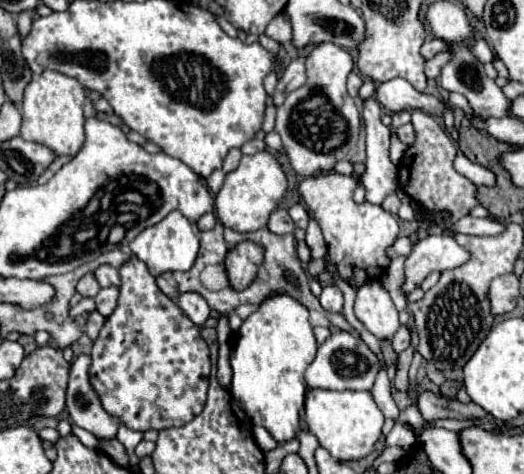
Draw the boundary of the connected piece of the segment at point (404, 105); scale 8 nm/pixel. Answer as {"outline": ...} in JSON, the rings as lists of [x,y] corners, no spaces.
{"outline":[[[391,79],[385,81],[381,85],[377,85],[377,93],[375,99],[389,111],[413,111],[413,109],[421,109],[433,117],[443,117],[445,111],[451,107],[449,103],[427,95],[427,93],[419,93],[417,89],[411,87],[411,83],[407,83],[405,79]]]}

